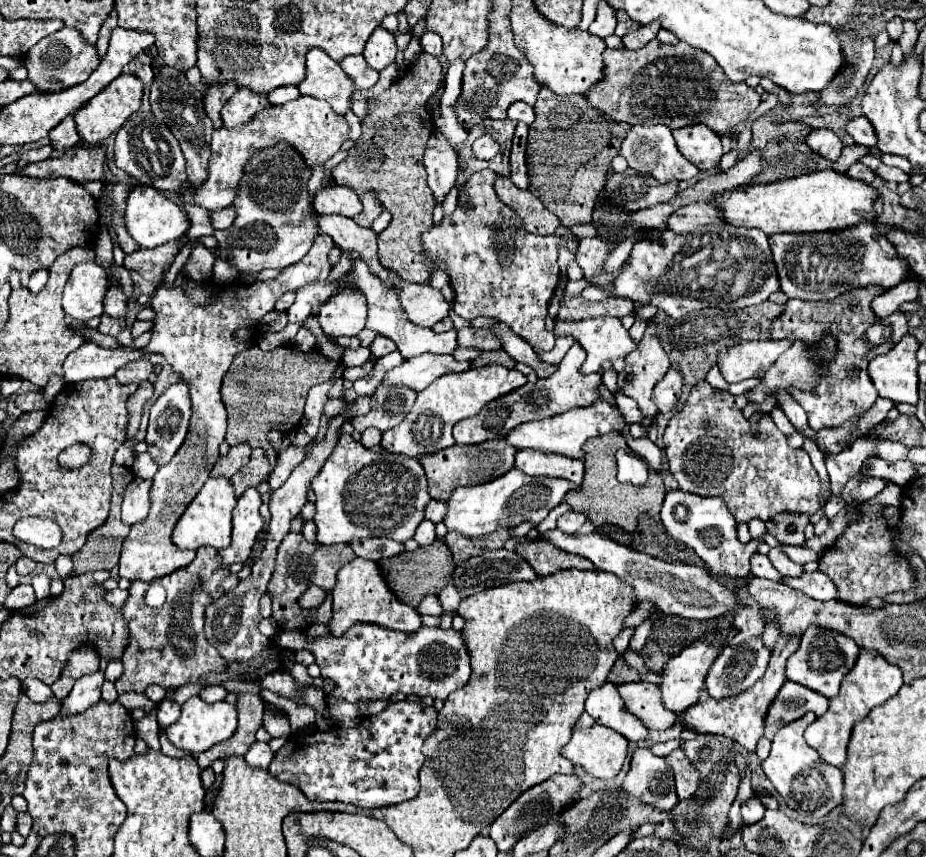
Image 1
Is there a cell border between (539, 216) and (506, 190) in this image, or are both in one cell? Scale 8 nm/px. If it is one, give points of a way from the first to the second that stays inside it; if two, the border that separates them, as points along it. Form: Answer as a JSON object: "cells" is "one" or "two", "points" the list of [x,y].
{"cells":"one","points":[[517,206]]}

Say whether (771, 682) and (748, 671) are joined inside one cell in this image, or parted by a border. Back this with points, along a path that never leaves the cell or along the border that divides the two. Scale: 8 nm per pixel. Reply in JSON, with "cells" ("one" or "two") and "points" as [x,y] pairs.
{"cells":"two","points":[[711,698],[722,700],[723,698],[736,697],[736,695],[754,686],[767,671],[772,649]]}

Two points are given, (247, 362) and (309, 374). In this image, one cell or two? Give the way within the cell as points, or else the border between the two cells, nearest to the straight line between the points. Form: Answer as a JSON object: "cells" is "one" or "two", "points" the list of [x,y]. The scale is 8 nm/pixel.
{"cells":"one","points":[[278,376]]}

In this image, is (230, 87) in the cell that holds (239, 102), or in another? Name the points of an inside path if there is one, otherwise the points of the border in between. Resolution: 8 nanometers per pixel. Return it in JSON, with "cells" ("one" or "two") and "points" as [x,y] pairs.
{"cells":"two","points":[[224,125],[220,115],[221,110],[223,109],[225,102],[229,100],[229,98],[231,98],[231,96],[235,92],[237,92],[238,87]]}

